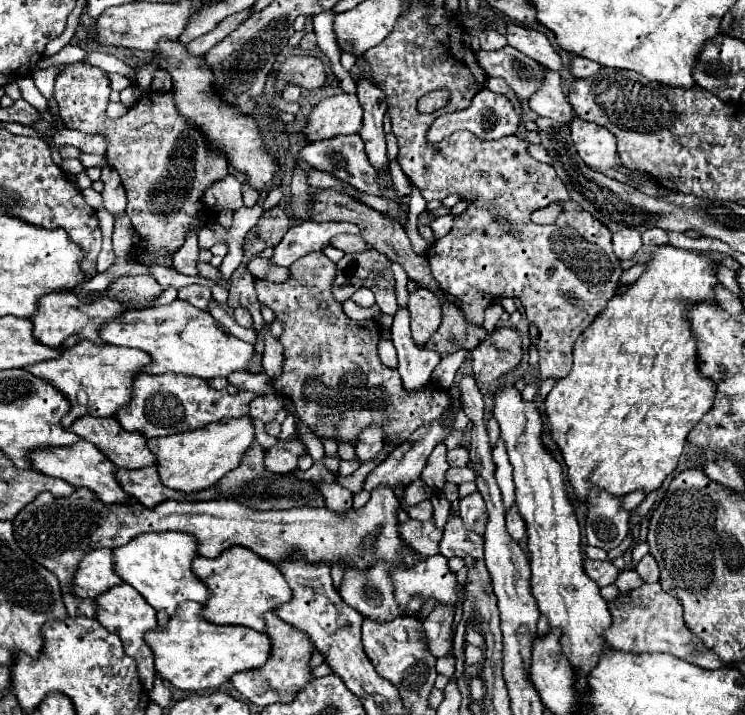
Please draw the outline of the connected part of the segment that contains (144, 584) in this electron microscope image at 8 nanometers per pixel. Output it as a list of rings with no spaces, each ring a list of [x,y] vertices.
[[[141,533],[123,547],[113,549],[115,573],[135,587],[153,609],[165,609],[169,615],[175,613],[183,601],[203,603],[209,597],[207,587],[197,581],[191,571],[191,561],[197,557],[197,541],[189,533]]]

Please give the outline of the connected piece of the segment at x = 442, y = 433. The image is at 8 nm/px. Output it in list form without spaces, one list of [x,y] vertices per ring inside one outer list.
[[[457,407],[457,413],[455,413],[455,417],[453,417],[453,423],[451,423],[449,427],[443,427],[443,423],[445,423],[447,419],[449,419],[449,409],[439,417],[439,421],[433,421],[433,423],[429,423],[429,425],[421,425],[421,429],[417,429],[415,433],[411,433],[401,445],[397,445],[397,447],[393,449],[393,453],[391,453],[379,467],[375,467],[375,469],[365,477],[363,489],[373,491],[373,489],[379,487],[379,485],[387,485],[387,487],[395,489],[399,483],[409,485],[411,481],[419,479],[419,477],[421,477],[421,471],[423,471],[425,463],[427,463],[427,457],[431,455],[431,451],[433,451],[447,435],[451,435],[451,431],[463,431],[463,429],[467,429],[467,425],[469,425],[469,419],[465,417],[465,413],[463,413],[461,407]]]

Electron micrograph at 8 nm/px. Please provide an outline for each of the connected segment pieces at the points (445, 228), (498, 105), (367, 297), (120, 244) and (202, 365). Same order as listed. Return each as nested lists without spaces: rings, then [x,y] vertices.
[[[443,215],[443,217],[437,217],[433,223],[431,223],[431,229],[435,233],[435,239],[441,239],[443,235],[447,235],[453,227],[453,215]]]
[[[483,87],[471,101],[471,105],[463,111],[457,113],[445,113],[441,115],[429,129],[429,141],[437,143],[441,139],[448,138],[454,131],[459,129],[467,129],[473,135],[477,135],[479,139],[501,139],[505,135],[515,135],[519,129],[519,115],[511,103],[509,97],[505,95],[497,95],[493,91],[489,91],[487,87]]]
[[[369,289],[357,291],[357,293],[351,297],[351,301],[355,301],[355,303],[361,305],[361,307],[373,307],[373,305],[375,305],[375,297],[373,297],[373,293],[369,293]]]
[[[119,215],[115,219],[115,231],[113,231],[113,251],[117,257],[127,257],[129,247],[133,245],[133,231],[131,231],[131,221],[127,215]]]
[[[175,299],[163,307],[127,309],[113,321],[101,327],[101,339],[109,345],[135,347],[151,355],[151,363],[143,367],[143,373],[181,373],[201,379],[227,377],[233,371],[243,371],[253,357],[255,347],[233,337],[229,331],[215,325],[209,311],[193,307],[189,301]]]

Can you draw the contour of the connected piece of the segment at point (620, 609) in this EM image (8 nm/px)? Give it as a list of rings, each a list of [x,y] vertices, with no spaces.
[[[643,583],[639,589],[627,591],[617,595],[615,599],[607,601],[609,613],[611,613],[611,627],[603,633],[603,639],[621,651],[659,651],[659,653],[671,653],[679,659],[685,659],[687,663],[693,663],[703,669],[717,669],[723,667],[723,663],[717,659],[715,653],[711,653],[699,637],[685,625],[683,621],[683,609],[681,603],[665,593],[659,583]]]

